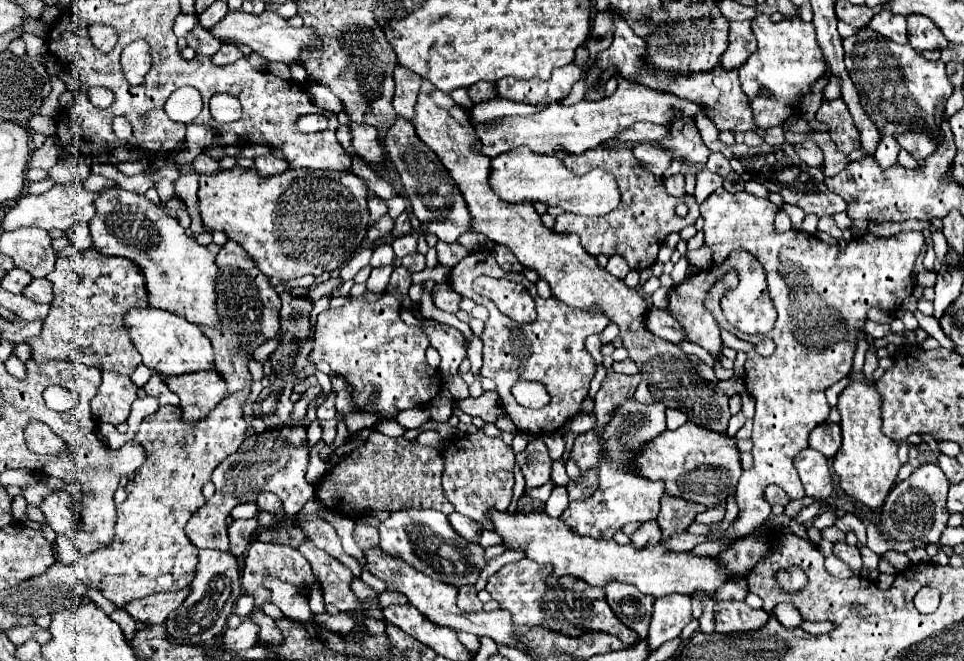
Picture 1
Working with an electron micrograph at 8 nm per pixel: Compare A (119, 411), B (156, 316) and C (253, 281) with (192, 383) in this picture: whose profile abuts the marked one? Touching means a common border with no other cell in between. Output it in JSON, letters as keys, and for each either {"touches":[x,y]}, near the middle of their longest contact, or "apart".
{"A":"apart","B":{"touches":[189,373]},"C":{"touches":[224,378]}}

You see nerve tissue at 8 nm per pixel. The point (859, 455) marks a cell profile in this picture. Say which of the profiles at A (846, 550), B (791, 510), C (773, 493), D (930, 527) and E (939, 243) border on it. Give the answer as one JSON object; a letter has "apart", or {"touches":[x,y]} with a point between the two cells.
{"A":"apart","B":"apart","C":"apart","D":{"touches":[886,497]},"E":"apart"}

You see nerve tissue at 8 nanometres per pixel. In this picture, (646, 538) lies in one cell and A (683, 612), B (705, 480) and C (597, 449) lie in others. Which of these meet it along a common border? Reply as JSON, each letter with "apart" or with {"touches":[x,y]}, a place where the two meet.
{"A":"apart","B":"apart","C":{"touches":[647,520]}}

